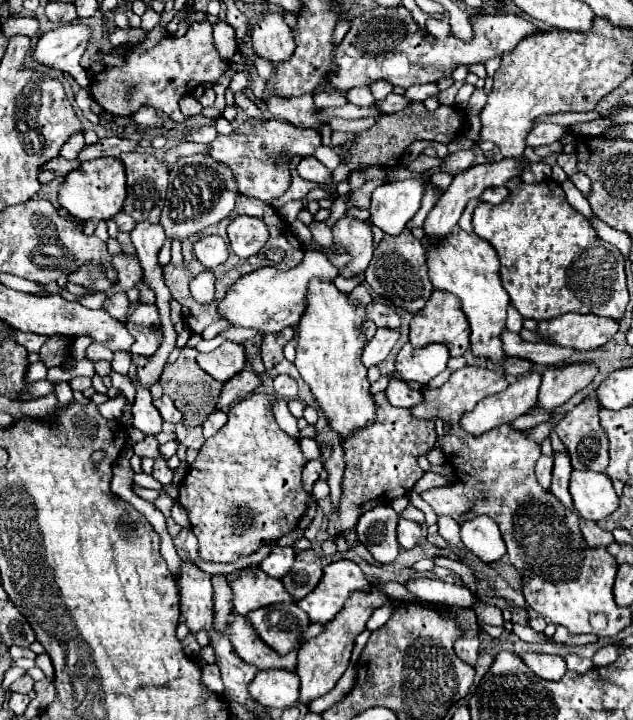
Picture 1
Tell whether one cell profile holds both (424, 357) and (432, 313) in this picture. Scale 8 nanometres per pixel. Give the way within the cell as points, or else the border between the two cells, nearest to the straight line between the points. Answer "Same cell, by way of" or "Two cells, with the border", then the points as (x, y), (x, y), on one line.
Two cells, with the border (410, 342), (413, 346), (416, 346), (417, 348), (426, 347), (426, 345), (444, 344), (446, 345), (446, 347), (448, 347), (451, 357)

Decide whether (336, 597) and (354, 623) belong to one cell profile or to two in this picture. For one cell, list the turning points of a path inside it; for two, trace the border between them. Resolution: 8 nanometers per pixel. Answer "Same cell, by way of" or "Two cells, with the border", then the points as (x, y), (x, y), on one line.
Two cells, with the border (325, 624), (333, 621), (340, 614), (340, 611), (347, 604), (347, 600), (355, 592), (368, 594), (369, 590), (372, 590), (372, 584)

